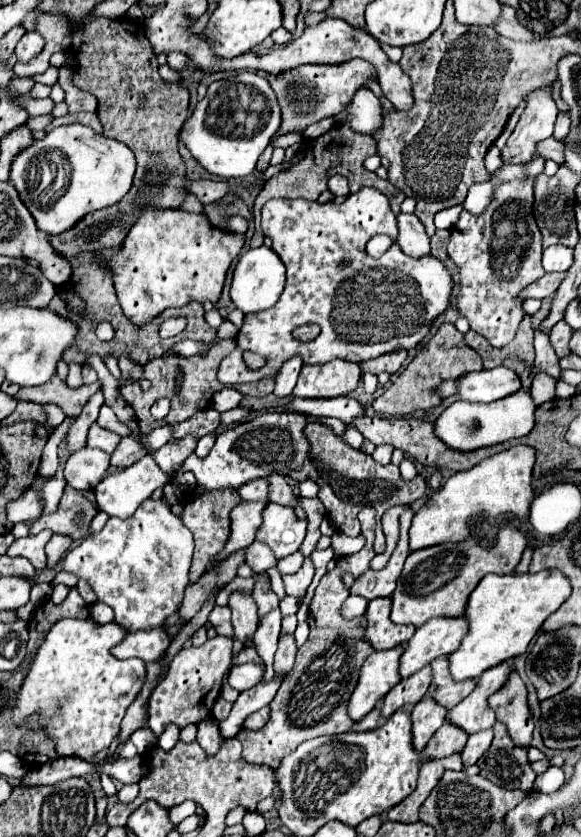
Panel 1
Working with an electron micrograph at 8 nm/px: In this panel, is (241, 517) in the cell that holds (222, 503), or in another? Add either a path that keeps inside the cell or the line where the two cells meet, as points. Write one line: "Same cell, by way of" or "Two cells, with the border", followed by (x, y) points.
Two cells, with the border (205, 573), (208, 561), (212, 560), (226, 546), (233, 506), (238, 505), (243, 500)

